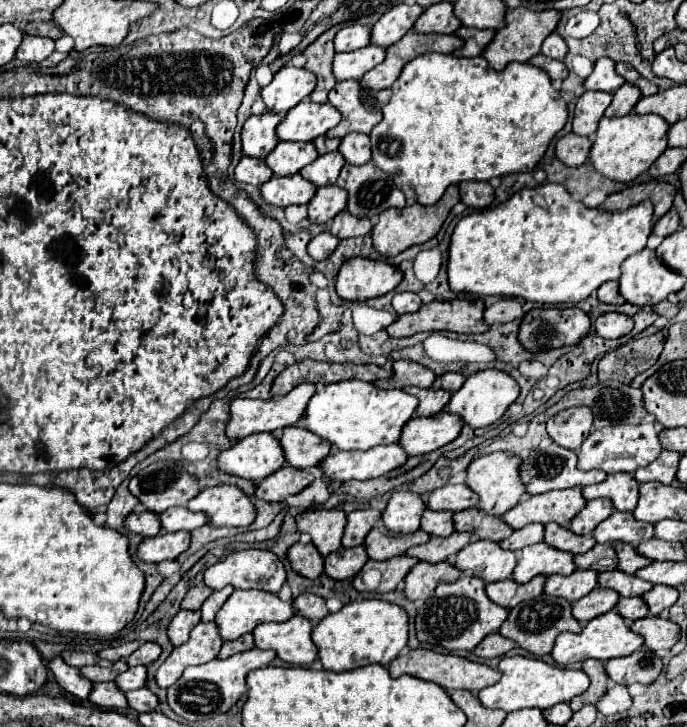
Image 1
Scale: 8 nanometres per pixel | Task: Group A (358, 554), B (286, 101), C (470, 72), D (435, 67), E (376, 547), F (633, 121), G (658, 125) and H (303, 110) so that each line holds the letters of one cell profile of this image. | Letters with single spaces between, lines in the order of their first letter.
A
B
C D
E
F G
H

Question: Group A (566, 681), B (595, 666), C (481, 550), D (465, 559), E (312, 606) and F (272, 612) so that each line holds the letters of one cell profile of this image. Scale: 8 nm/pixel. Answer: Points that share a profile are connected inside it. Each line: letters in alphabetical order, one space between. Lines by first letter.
A
B
C D
E
F

